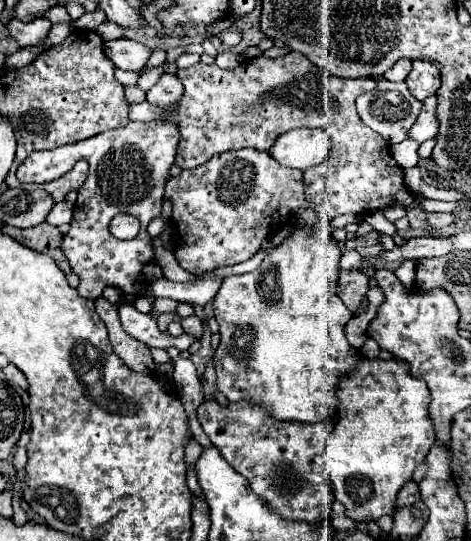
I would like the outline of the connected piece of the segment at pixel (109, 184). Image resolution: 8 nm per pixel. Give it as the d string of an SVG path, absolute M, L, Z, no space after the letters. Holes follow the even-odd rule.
M130 123L128 129L104 131L82 143L62 145L50 151L34 151L18 167L16 177L20 183L48 183L68 173L80 157L90 163L88 179L78 191L70 231L62 239L62 251L70 261L72 271L80 277L78 293L84 299L96 301L106 287L116 287L124 295L144 295L144 265L154 263L152 237L146 227L162 211L164 185L170 179L176 145L178 127L174 127L174 123ZM118 213L128 213L140 219L142 227L134 239L120 241L110 235L108 225Z

